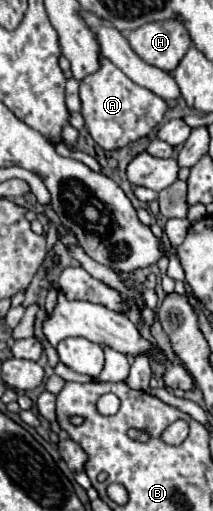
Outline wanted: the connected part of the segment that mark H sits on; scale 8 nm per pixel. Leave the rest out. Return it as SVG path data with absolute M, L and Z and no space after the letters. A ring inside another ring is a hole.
M180 20L148 22L132 30L128 42L146 64L164 72L172 72L192 46L190 34Z

